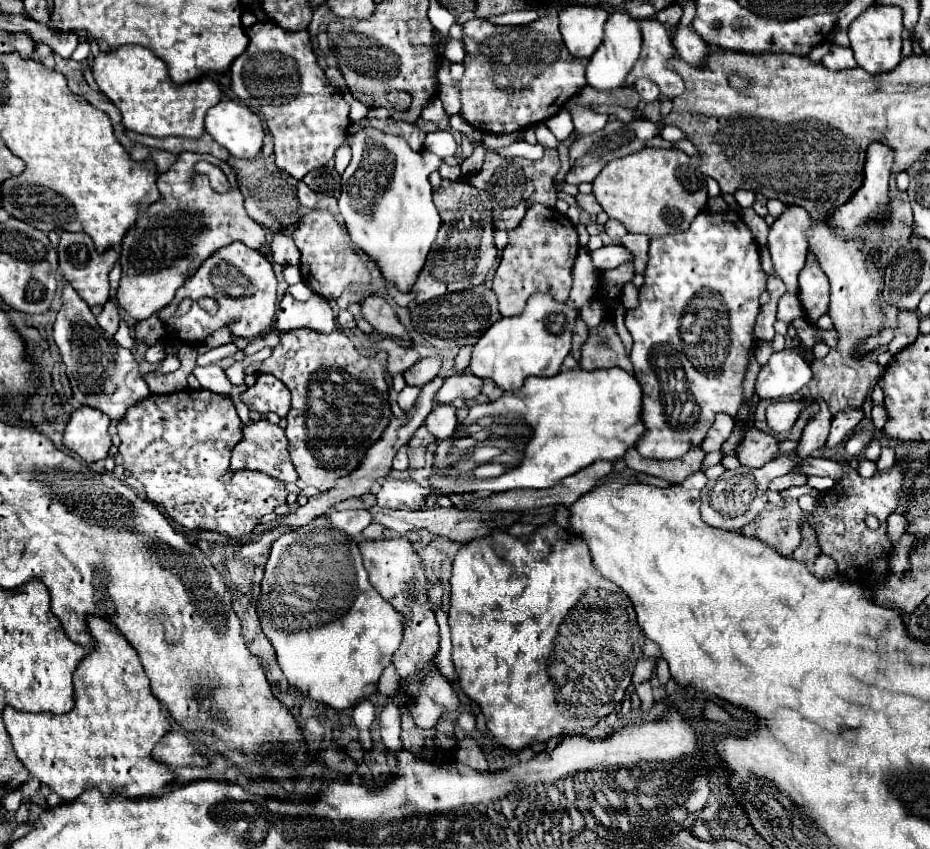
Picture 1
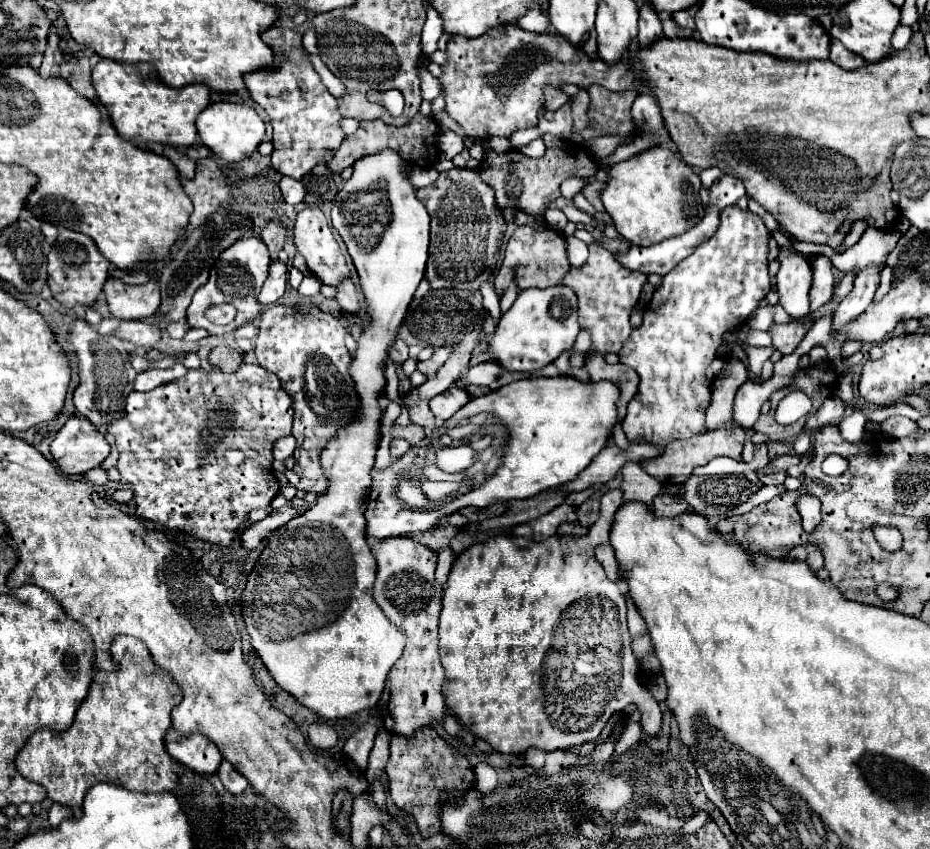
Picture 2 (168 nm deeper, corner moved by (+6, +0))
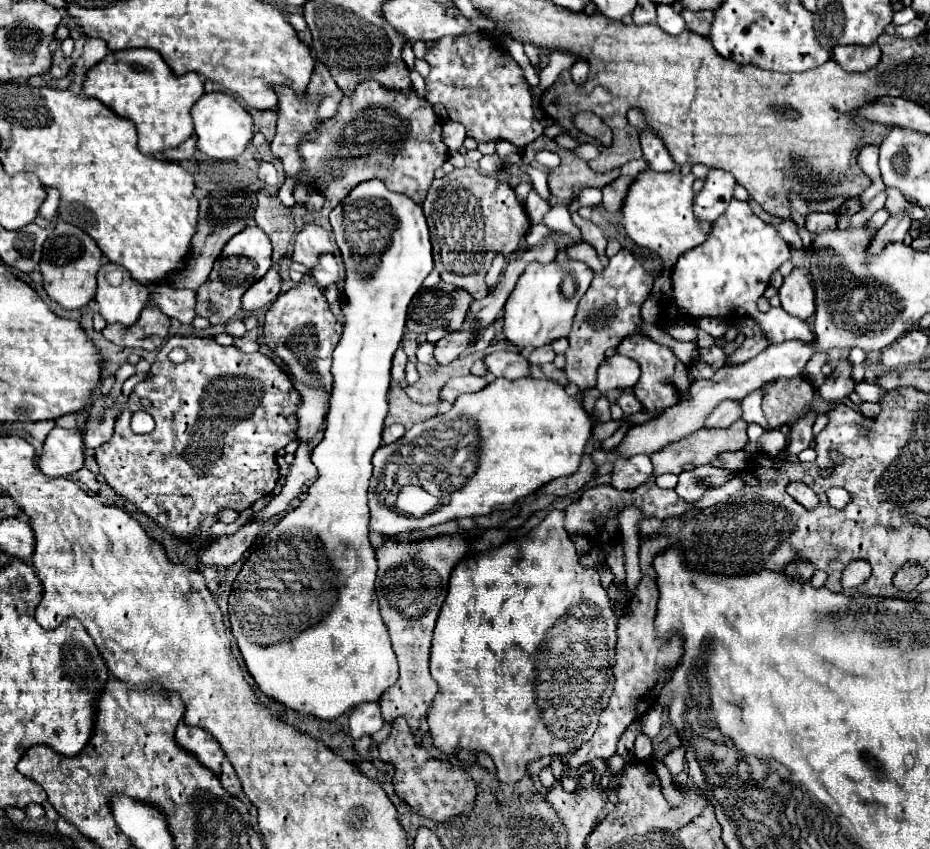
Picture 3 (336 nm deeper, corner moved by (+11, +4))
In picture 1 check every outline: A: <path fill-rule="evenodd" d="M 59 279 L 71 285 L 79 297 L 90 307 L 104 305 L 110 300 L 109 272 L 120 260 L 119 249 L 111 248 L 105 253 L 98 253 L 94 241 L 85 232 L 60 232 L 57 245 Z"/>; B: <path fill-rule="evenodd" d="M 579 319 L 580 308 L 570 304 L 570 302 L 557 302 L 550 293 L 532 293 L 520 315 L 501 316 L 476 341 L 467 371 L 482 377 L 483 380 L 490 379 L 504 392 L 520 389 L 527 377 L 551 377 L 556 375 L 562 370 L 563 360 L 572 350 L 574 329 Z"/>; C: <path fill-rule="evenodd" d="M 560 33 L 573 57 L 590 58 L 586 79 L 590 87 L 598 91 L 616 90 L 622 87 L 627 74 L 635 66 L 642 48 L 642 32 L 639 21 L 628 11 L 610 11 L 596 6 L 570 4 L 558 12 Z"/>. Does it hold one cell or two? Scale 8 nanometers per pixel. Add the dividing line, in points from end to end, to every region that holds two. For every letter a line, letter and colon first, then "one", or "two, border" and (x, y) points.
A: one
B: one
C: two, border (609, 12), (603, 25), (602, 40), (593, 50), (590, 58)

